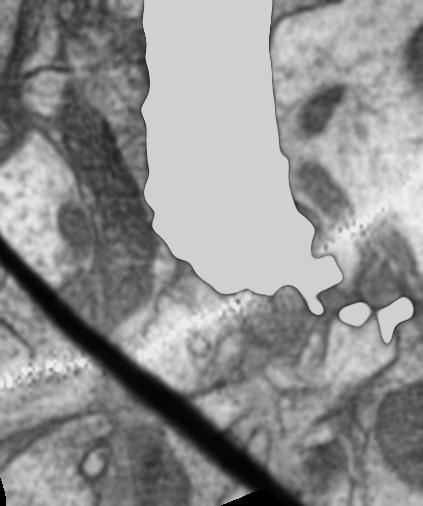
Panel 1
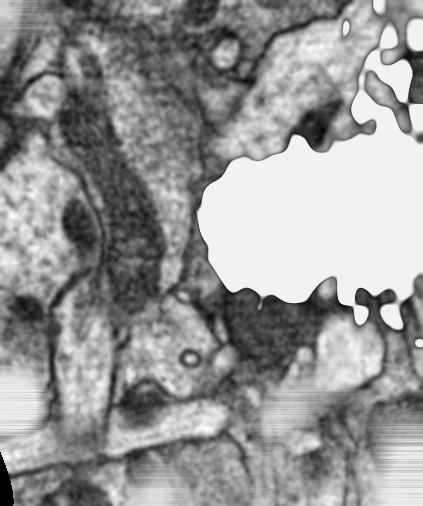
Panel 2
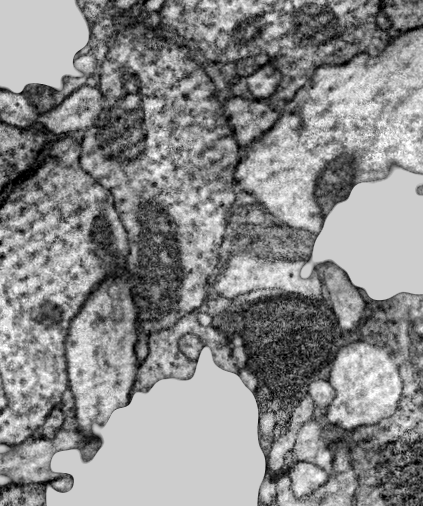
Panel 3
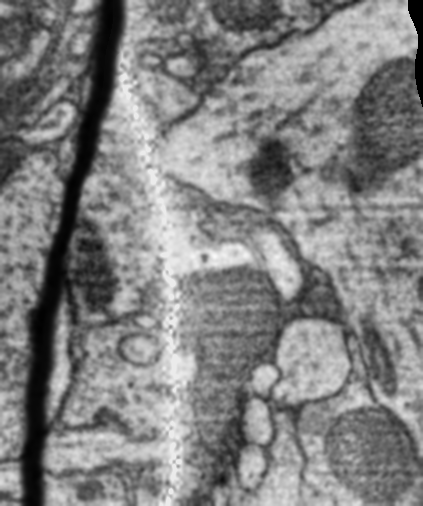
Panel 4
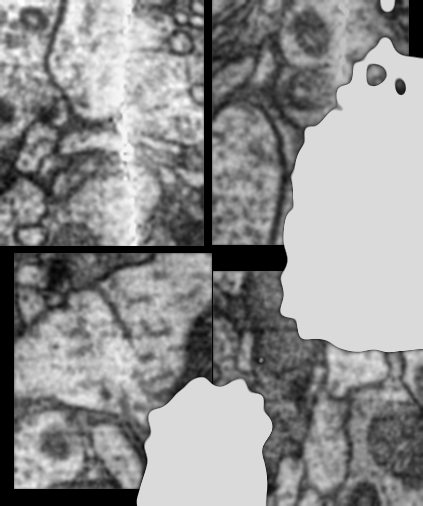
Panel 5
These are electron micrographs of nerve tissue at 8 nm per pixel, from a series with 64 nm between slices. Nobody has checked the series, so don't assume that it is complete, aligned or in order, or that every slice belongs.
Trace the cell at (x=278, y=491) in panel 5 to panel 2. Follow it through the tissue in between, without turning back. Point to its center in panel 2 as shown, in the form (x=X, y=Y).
(x=303, y=441)

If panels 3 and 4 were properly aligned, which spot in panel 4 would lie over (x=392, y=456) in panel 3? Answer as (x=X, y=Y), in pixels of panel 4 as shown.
(x=340, y=433)

